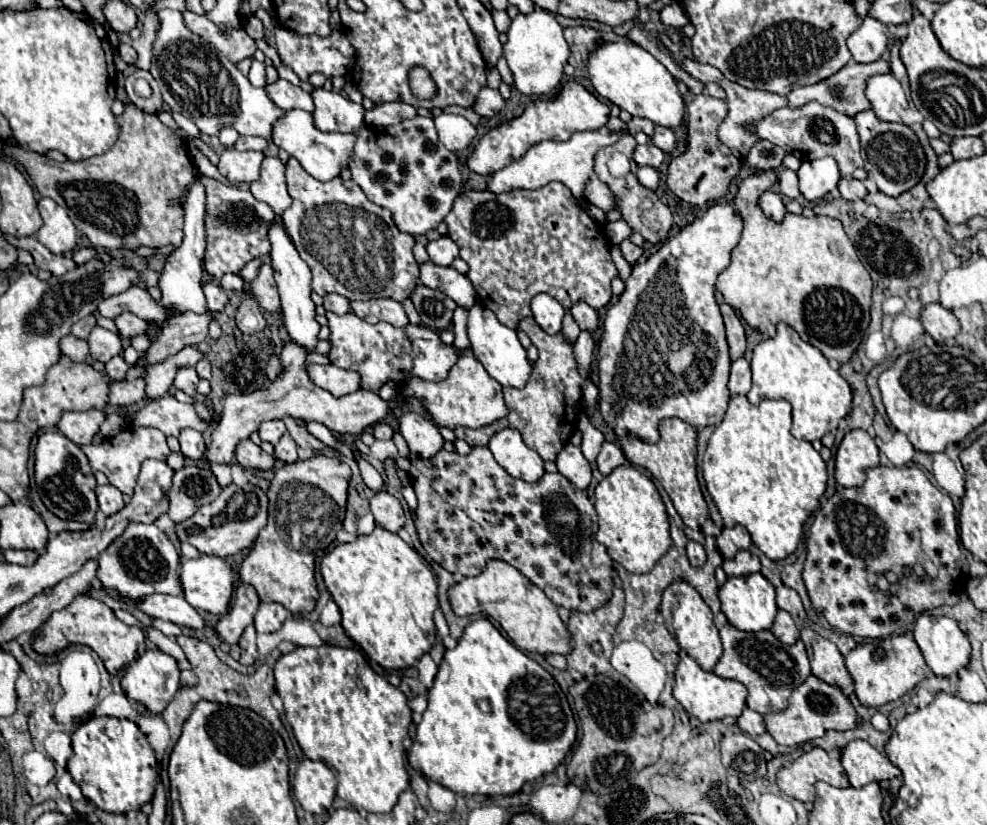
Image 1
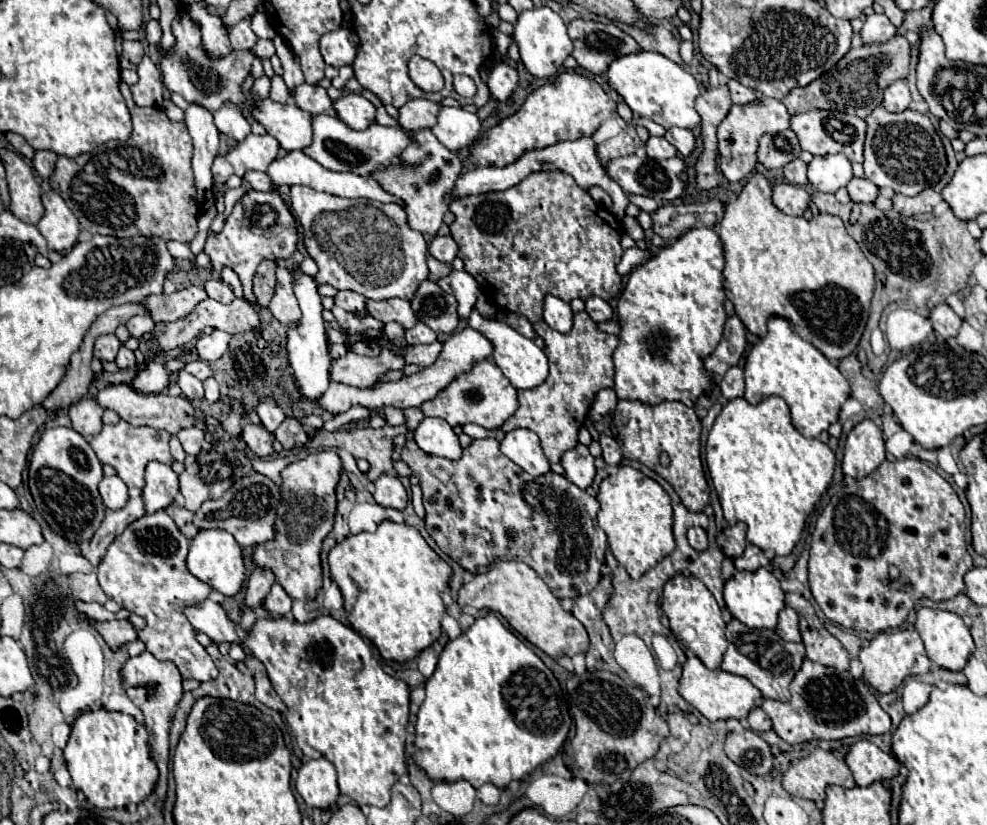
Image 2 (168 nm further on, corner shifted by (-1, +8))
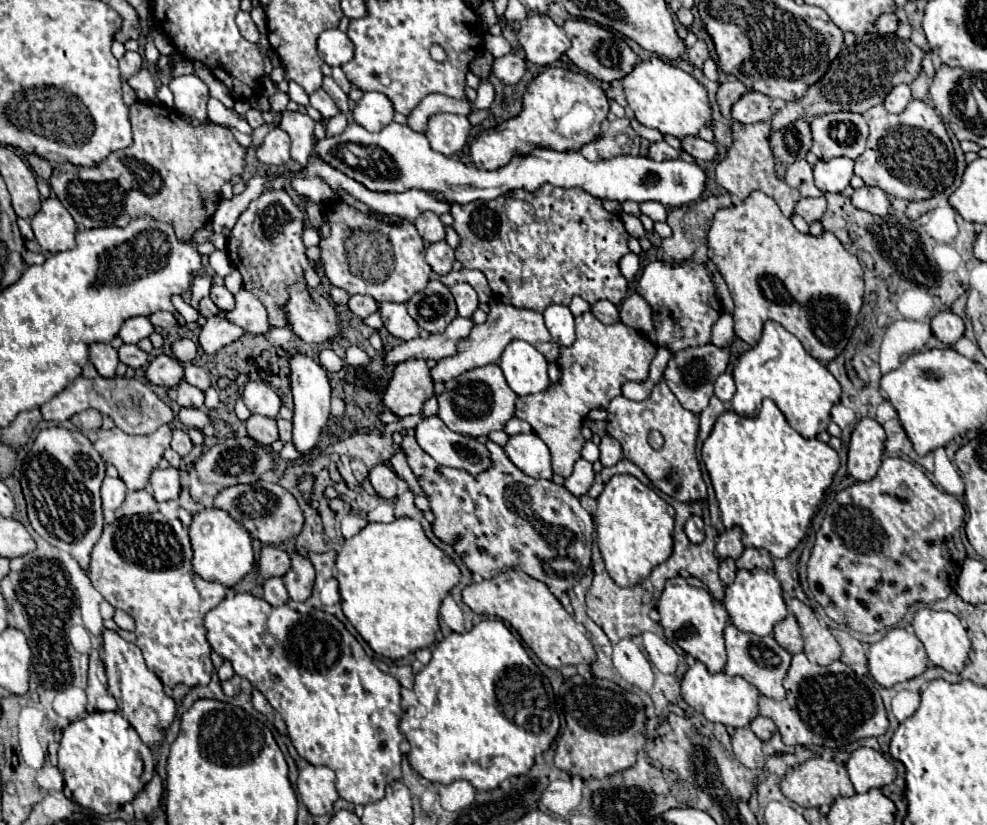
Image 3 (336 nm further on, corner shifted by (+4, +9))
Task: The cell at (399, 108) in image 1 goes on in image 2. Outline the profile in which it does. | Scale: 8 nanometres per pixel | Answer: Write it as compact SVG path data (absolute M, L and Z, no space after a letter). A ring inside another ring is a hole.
M411 99L399 109L399 125L409 131L433 127L437 123L439 103L427 101L427 99Z

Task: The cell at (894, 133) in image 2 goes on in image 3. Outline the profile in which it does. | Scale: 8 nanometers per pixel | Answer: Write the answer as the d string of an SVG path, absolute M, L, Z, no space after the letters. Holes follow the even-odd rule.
M912 100L902 114L890 114L878 104L864 112L864 120L870 126L870 138L854 172L868 186L882 188L890 198L906 200L926 200L952 186L956 156L946 124L932 106Z

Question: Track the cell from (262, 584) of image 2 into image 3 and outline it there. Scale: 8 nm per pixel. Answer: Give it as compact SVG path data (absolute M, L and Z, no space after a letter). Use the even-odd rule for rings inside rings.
M264 546L260 554L260 578L268 580L272 576L284 576L290 568L290 554L278 546Z

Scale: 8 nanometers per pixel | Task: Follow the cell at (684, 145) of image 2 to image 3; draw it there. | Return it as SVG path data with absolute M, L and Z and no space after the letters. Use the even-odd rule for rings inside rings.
M698 136L684 138L682 148L684 148L684 152L692 154L696 160L702 160L702 162L712 162L718 156L718 148L712 142L706 142Z

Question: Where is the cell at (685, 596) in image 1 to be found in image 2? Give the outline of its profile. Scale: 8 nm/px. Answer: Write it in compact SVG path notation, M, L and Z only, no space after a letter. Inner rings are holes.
M675 575L673 579L669 579L665 583L661 609L665 611L671 631L679 637L679 641L687 649L691 649L703 661L703 665L707 669L717 669L721 663L721 657L727 649L727 641L725 641L725 621L721 617L721 609L719 609L715 597L711 595L711 591L693 575L689 575L689 577ZM685 629L693 629L695 635L687 637Z

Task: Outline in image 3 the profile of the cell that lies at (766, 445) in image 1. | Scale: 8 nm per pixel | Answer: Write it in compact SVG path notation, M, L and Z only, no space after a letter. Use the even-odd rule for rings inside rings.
M764 400L758 416L746 418L736 412L724 412L716 424L712 434L702 446L702 460L712 478L714 492L720 504L722 522L726 528L740 526L742 528L742 544L756 546L768 550L774 558L786 558L806 536L810 520L818 502L822 500L826 488L832 484L834 474L840 468L838 454L824 442L804 440L784 418L778 406L772 400Z

